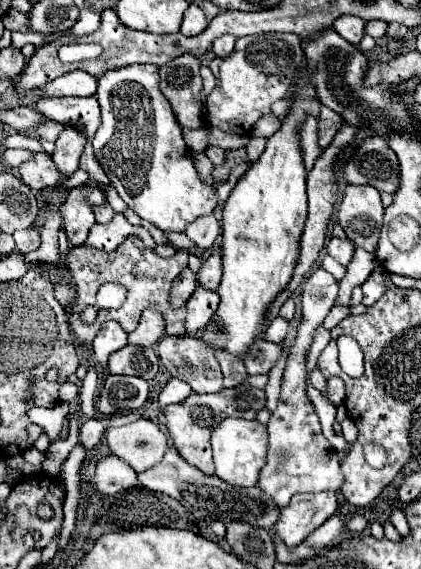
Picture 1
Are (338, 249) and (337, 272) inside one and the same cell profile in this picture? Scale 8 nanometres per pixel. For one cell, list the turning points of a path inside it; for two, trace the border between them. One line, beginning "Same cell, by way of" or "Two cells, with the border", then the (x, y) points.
Two cells, with the border (328, 255), (332, 256), (332, 258), (334, 258), (334, 260), (336, 260), (338, 264), (341, 264), (342, 266), (346, 267)

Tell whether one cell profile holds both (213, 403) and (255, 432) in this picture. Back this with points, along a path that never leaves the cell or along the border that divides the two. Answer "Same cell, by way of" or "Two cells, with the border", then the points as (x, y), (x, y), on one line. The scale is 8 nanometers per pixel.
Two cells, with the border (215, 467), (213, 463), (213, 450), (211, 449), (211, 435), (215, 427), (224, 418), (229, 417), (238, 417), (246, 420), (256, 419)

